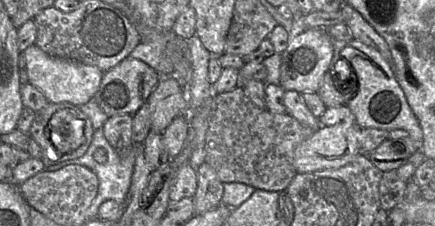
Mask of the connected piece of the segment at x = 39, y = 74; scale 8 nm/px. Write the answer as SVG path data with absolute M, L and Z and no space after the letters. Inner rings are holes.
M36 45L27 47L23 55L28 83L42 91L49 102L69 103L79 107L88 103L100 86L104 72L96 66L50 56Z

